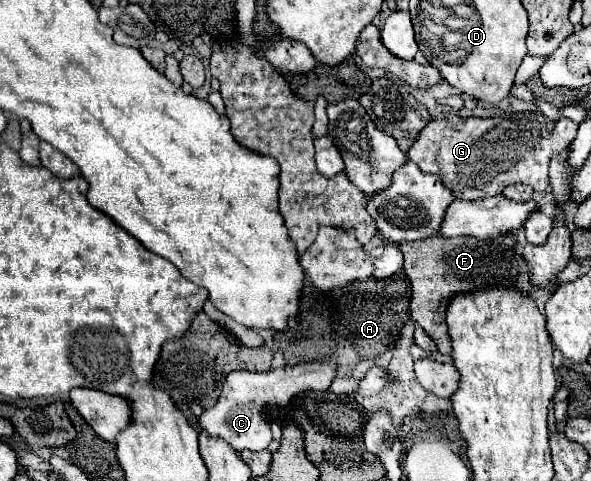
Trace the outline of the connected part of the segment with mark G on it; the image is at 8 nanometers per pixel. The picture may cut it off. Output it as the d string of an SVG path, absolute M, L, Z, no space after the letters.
M441 113L431 119L407 151L407 157L425 173L441 177L443 185L459 199L475 201L499 195L507 185L525 183L535 191L549 187L549 161L567 149L575 139L575 123L567 117L559 119L549 131L543 113L511 113L503 117L457 117Z

